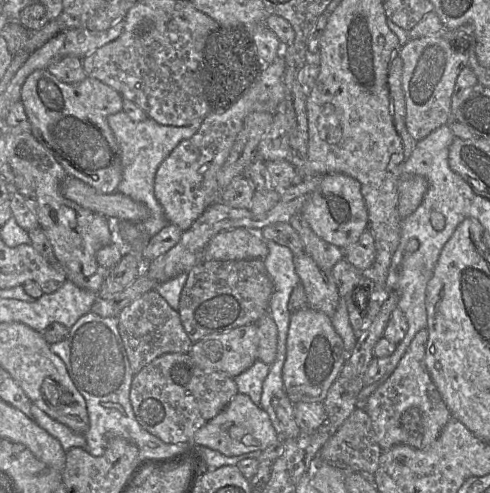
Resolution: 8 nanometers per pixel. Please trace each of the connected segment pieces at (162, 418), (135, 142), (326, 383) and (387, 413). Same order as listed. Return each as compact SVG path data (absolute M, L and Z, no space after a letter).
M165 353L132 378L130 402L142 428L165 443L192 442L194 433L238 393L234 377L200 368L189 353Z
M123 111L112 114L107 119L118 144L122 162L122 180L117 187L117 192L146 205L149 216L146 220L136 223L136 226L149 237L153 237L169 224L163 207L154 194L157 169L180 142L189 139L198 131L203 120L204 118L199 118L188 126L167 126L149 117L141 122L133 121Z
M309 306L291 314L282 380L292 404L323 402L344 363L343 342L333 328L331 317Z
M428 332L416 333L393 373L369 396L364 410L369 415L375 439L382 450L407 445L423 450L438 438L452 418L425 365Z

